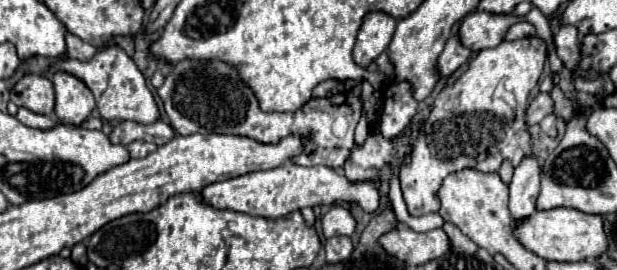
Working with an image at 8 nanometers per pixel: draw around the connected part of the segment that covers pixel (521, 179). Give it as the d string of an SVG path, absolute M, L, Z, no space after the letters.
M525 156L515 168L513 180L509 184L509 210L515 222L535 212L535 202L539 196L539 176L541 168L537 156Z

